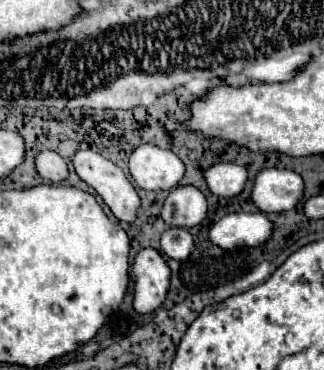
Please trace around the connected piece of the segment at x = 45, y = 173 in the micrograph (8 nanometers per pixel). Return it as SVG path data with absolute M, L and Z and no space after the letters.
M49 150L39 152L35 156L35 168L45 180L53 184L59 184L61 180L67 178L67 164L57 152L49 152Z

